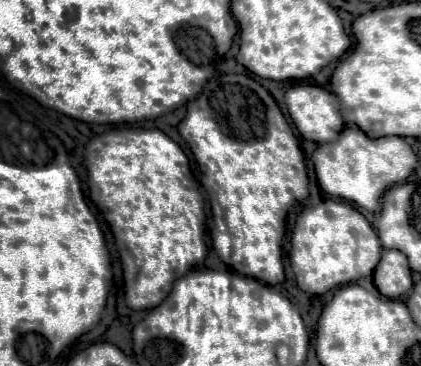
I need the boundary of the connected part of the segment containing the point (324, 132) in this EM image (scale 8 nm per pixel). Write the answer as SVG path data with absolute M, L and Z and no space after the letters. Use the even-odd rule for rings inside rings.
M312 84L292 85L286 92L286 106L298 132L312 142L336 140L344 128L338 110L338 96Z

